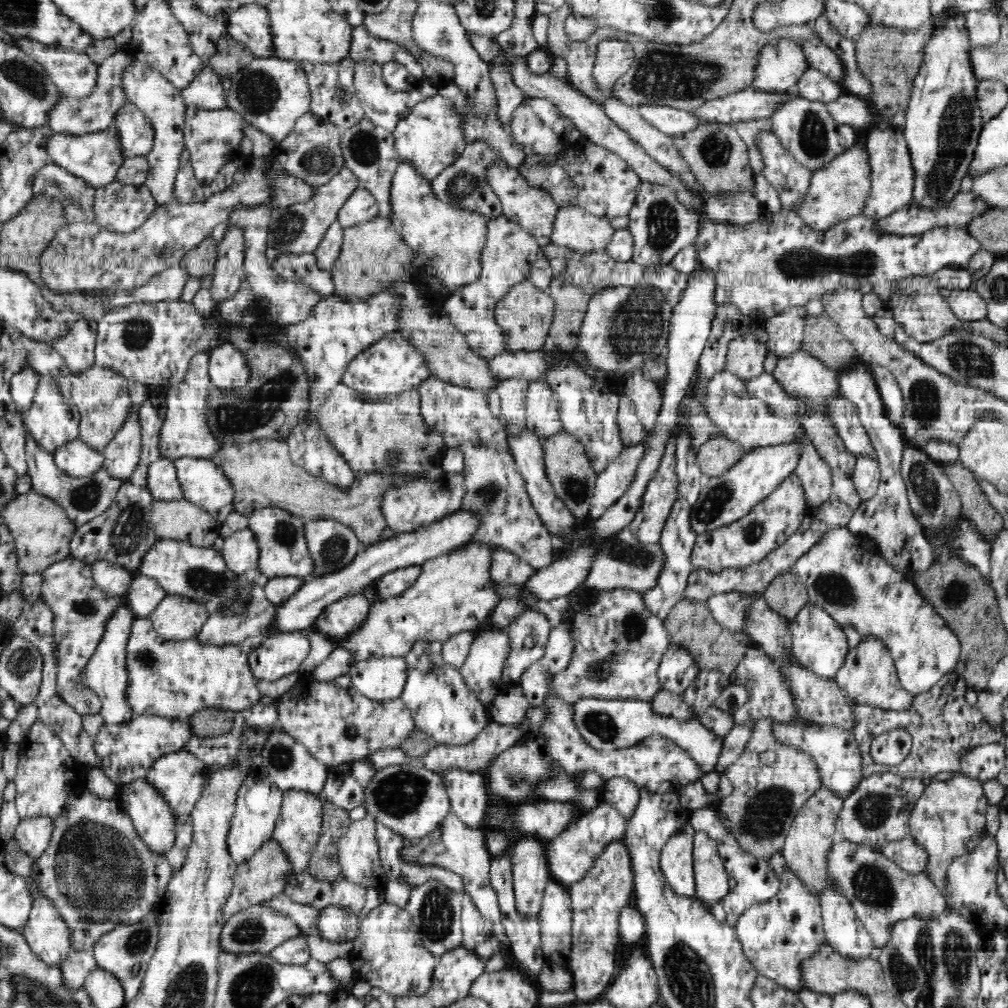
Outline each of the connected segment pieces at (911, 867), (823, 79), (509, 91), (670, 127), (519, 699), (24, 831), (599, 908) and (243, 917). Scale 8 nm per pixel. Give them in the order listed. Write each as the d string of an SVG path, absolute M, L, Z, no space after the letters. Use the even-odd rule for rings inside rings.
M911 835L885 844L881 854L910 874L922 875L929 870L930 854Z
M812 67L803 70L794 91L806 100L814 100L825 104L845 94L841 83Z
M498 64L498 66L489 66L490 77L496 89L496 97L498 97L498 118L501 127L511 130L510 120L512 120L512 112L517 106L526 102L526 96L521 88L515 84L507 66Z
M640 104L637 110L642 118L655 126L660 132L671 137L696 130L701 123L691 112L660 104Z
M512 686L491 700L488 714L494 723L518 725L530 707L520 686Z
M50 817L24 819L16 826L14 838L20 849L36 862L50 844L53 826L54 819Z
M615 841L602 848L592 868L582 881L567 886L573 913L571 952L568 968L572 972L576 1000L594 1000L605 994L616 972L616 947L621 942L619 915L633 902L633 869L630 854L623 842Z
M266 904L251 905L243 912L238 912L238 915L230 919L228 923L223 923L219 936L219 947L222 953L270 954L273 948L298 935L301 935L301 929L290 919L289 914L274 910Z

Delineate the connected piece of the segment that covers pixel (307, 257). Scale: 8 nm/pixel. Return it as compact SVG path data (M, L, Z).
M279 253L270 263L280 276L290 278L294 283L308 283L321 297L335 291L331 273L317 267L315 253Z

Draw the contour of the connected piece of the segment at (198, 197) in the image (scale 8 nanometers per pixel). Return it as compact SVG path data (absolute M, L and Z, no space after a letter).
M184 147L180 156L180 170L175 178L174 184L174 200L180 203L195 203L206 200L214 193L223 191L227 186L230 186L233 181L233 176L236 174L236 164L226 165L226 174L218 174L220 180L210 182L210 185L204 186L194 176L194 169L190 164L189 150Z

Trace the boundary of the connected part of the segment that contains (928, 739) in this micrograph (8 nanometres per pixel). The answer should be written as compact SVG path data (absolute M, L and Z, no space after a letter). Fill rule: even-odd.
M955 671L942 676L936 686L928 692L915 695L912 706L903 711L884 710L874 708L867 704L852 704L854 715L854 736L861 750L862 778L879 772L891 772L904 778L935 778L940 776L955 775L958 771L959 754L966 748L978 744L1004 743L1005 735L995 732L987 726L986 719L979 714L975 707L966 701L966 681ZM903 731L910 733L913 744L907 757L900 765L879 765L869 753L871 742L875 736L883 732Z

